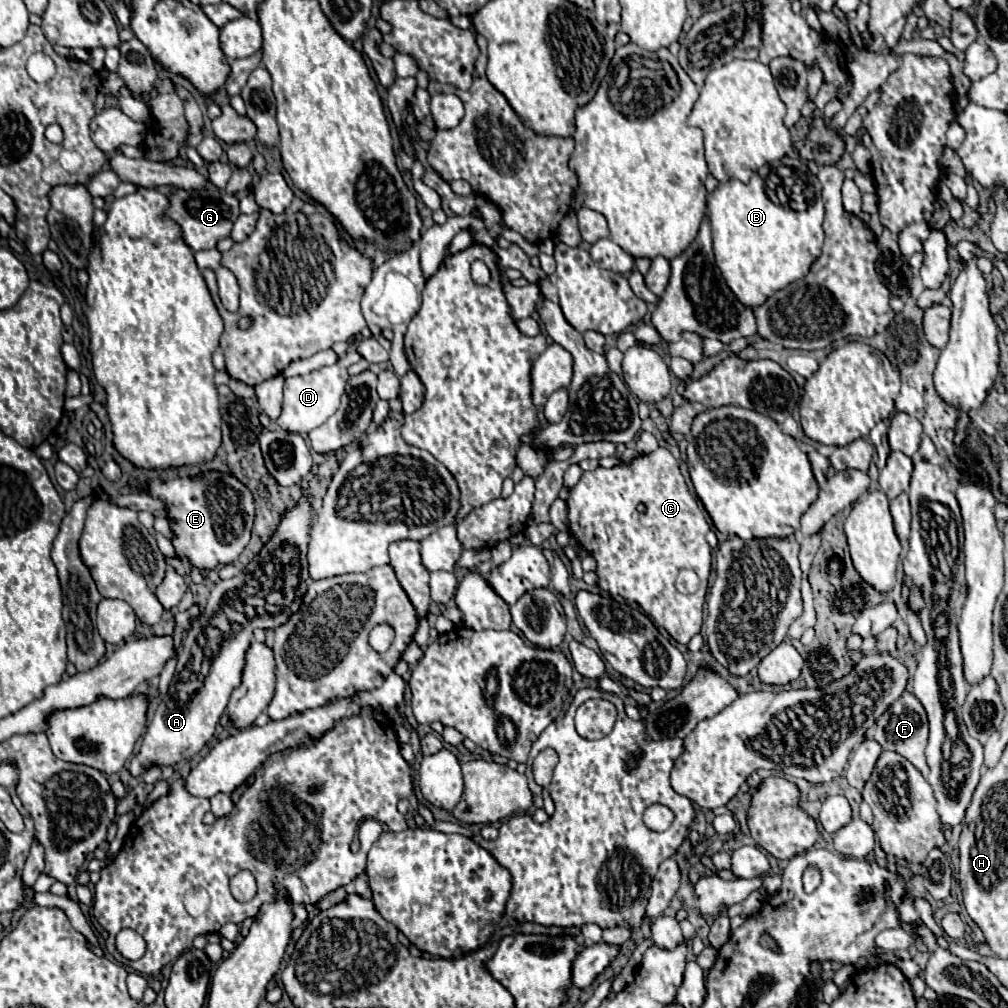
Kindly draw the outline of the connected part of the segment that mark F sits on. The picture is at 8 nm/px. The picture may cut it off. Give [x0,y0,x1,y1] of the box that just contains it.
[875,694,927,776]

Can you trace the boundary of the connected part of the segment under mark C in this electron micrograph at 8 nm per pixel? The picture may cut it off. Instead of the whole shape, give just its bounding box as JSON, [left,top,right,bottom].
[567,448,711,644]

